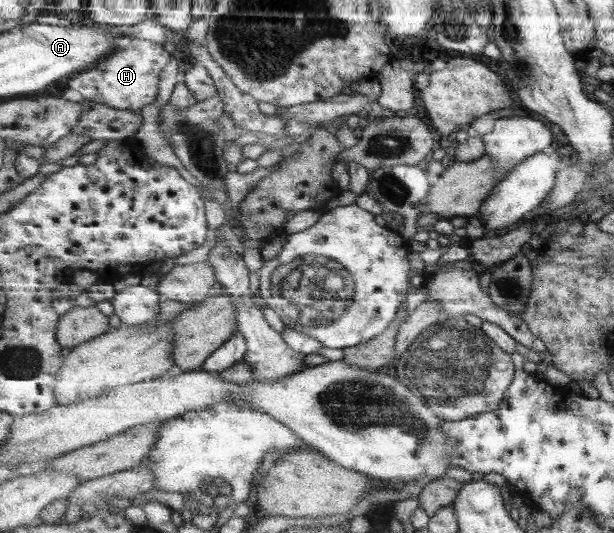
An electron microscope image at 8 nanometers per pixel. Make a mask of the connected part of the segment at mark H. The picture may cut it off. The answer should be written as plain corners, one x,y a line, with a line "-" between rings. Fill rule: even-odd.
134,38
120,45
119,49
97,68
73,75
68,87
80,93
87,101
137,112
149,104
157,105
161,72
169,62
171,62
171,52
164,45

